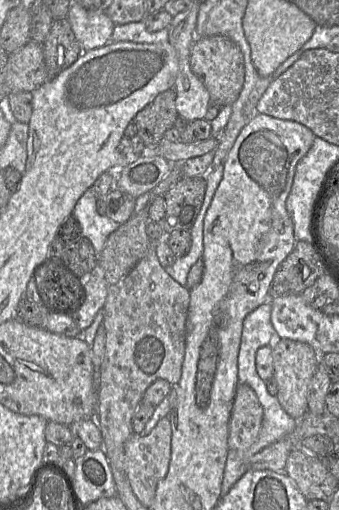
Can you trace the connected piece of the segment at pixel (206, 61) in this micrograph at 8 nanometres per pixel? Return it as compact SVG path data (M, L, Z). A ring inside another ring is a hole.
M224 36L196 37L190 52L191 69L207 88L210 99L221 106L233 105L245 80L244 56L230 39Z

